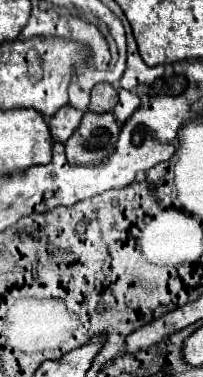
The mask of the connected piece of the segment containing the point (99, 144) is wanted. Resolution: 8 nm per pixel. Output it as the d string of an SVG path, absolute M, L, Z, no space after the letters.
M86 111L80 127L66 141L66 157L72 165L98 165L116 149L118 121L112 113Z

